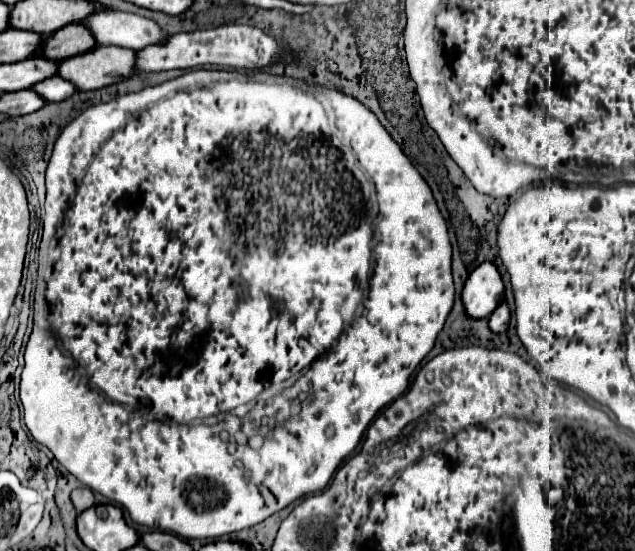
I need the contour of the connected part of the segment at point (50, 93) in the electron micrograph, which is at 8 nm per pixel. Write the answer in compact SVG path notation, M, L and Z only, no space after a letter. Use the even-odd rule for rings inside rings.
M56 75L54 79L46 79L46 83L38 83L38 87L34 87L34 91L38 91L38 95L42 95L46 101L66 101L78 89L74 83Z

